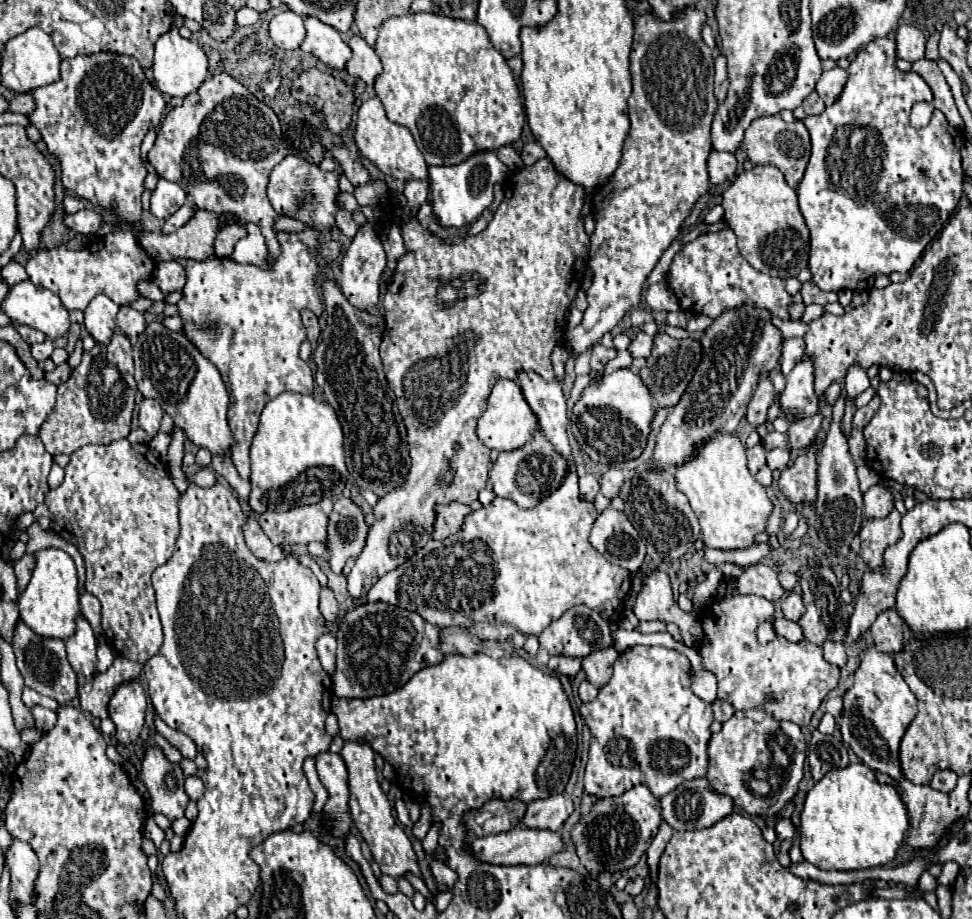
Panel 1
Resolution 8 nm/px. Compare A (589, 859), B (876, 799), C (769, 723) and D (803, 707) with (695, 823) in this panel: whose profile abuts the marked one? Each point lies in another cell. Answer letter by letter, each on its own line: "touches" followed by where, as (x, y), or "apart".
A: touches (661, 810)
B: apart
C: touches (720, 793)
D: apart

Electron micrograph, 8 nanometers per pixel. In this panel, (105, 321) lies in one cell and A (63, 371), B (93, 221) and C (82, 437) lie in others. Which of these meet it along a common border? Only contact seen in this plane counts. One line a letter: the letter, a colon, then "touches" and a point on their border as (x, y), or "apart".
A: apart
B: apart
C: touches (109, 340)

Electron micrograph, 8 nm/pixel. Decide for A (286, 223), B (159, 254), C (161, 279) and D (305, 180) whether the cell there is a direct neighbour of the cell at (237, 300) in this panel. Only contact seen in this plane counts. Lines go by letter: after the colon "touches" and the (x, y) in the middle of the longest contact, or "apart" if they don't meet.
A: touches (291, 232)
B: touches (199, 260)
C: touches (186, 275)
D: touches (314, 229)

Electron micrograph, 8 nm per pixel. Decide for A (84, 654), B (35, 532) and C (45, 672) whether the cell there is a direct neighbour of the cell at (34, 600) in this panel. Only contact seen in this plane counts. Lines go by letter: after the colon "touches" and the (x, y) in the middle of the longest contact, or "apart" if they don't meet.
A: touches (74, 629)
B: touches (70, 556)
C: touches (37, 633)

